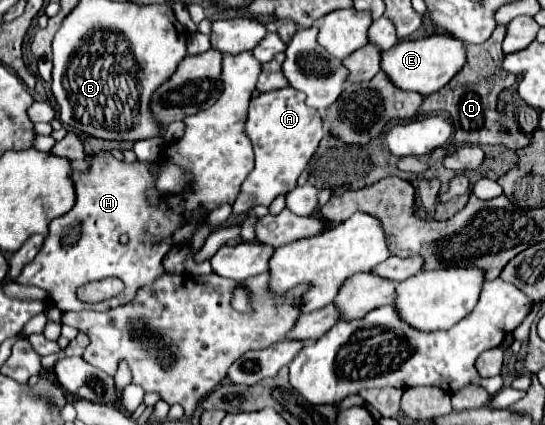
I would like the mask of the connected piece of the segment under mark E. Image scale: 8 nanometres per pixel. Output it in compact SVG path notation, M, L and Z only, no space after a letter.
M434 33L422 39L400 39L392 49L382 53L382 71L396 87L432 95L440 91L466 63L466 45L448 33Z

